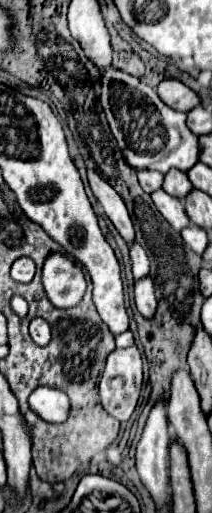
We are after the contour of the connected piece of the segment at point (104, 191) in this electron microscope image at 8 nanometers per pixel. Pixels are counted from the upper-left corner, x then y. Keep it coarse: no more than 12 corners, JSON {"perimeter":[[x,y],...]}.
{"perimeter":[[87,171],[95,199],[119,235],[135,241],[129,211],[119,193]]}

